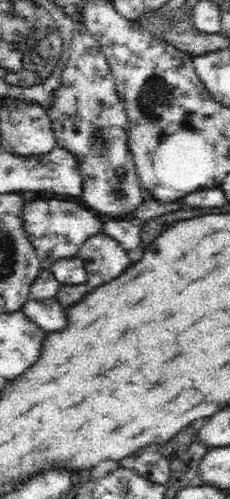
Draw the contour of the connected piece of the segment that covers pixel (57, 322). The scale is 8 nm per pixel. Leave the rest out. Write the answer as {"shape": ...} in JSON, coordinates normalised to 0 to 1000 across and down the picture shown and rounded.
{"shape":[[[130,591],[91,613],[91,621],[196,667],[257,663],[291,651],[283,615],[243,595],[161,603]]]}

